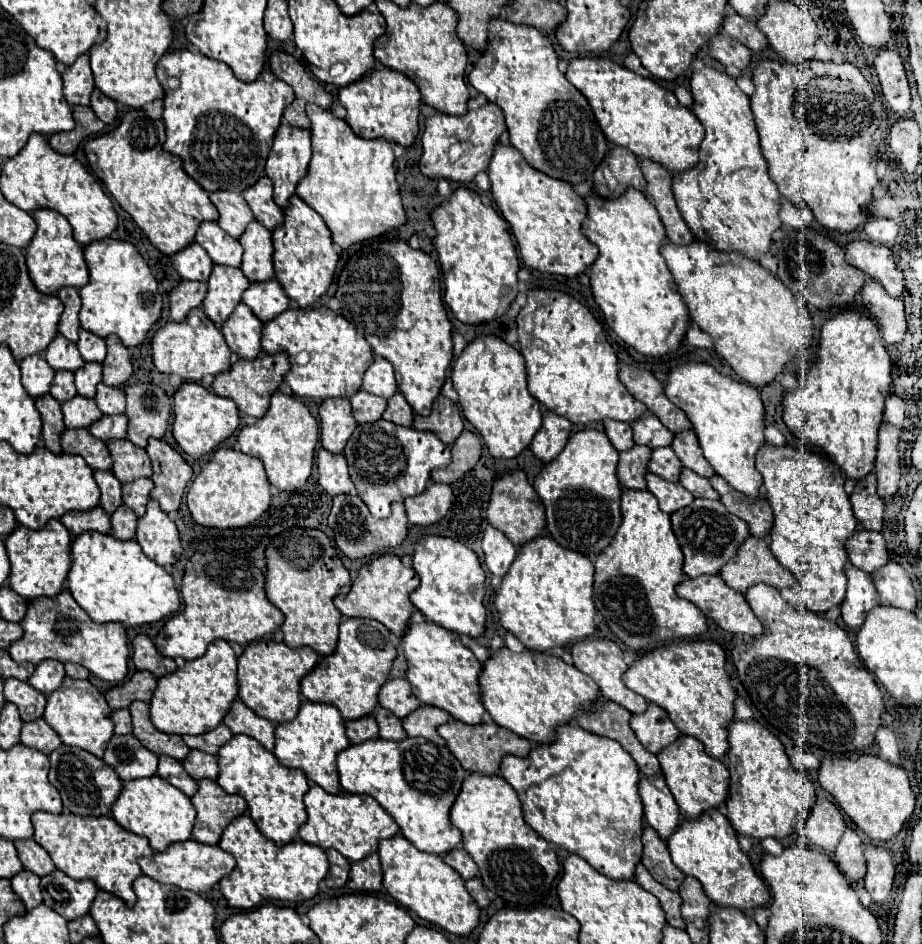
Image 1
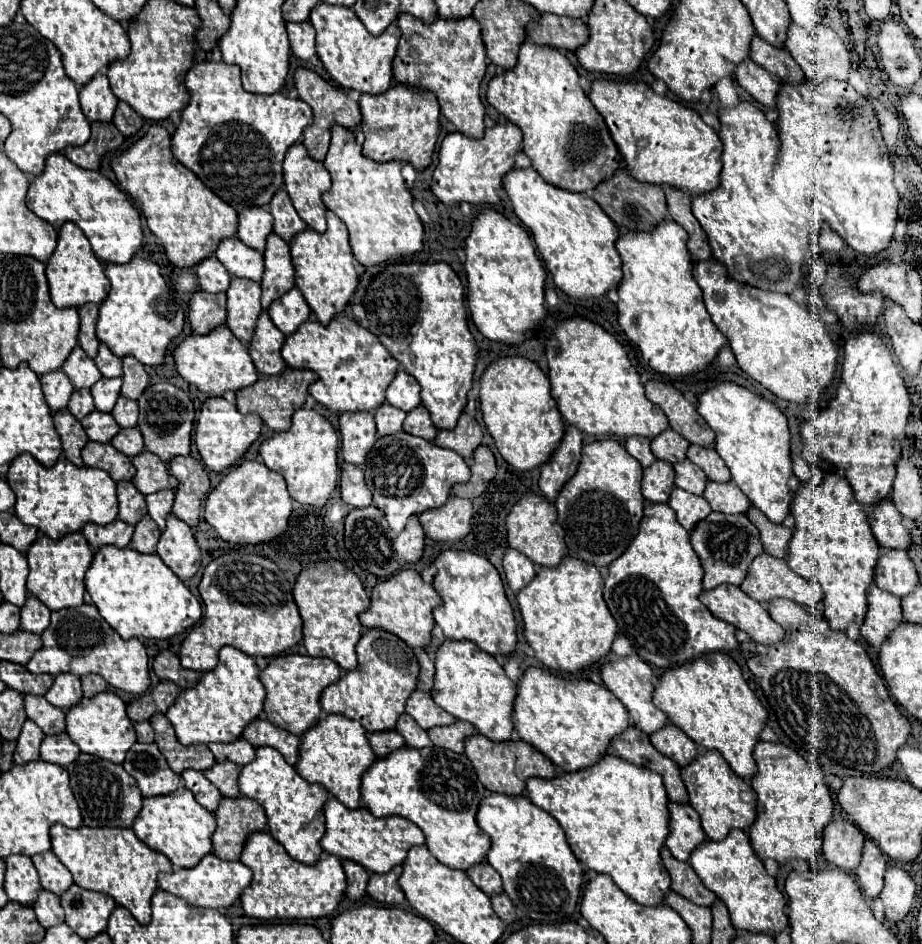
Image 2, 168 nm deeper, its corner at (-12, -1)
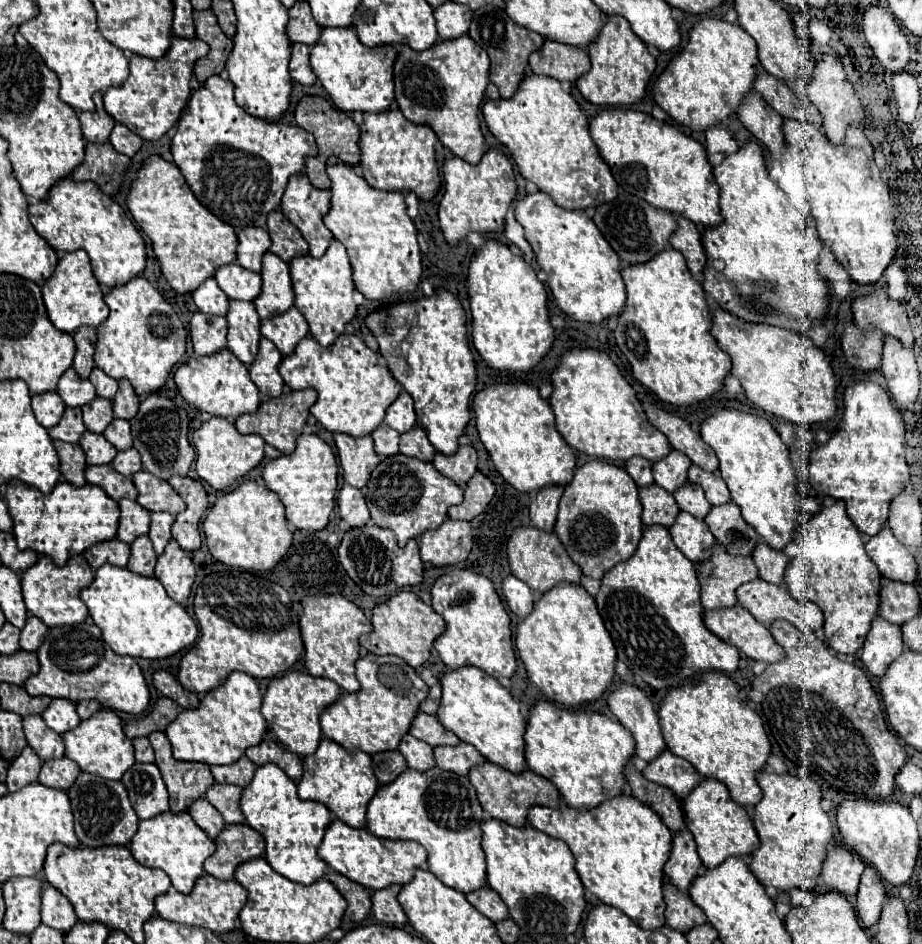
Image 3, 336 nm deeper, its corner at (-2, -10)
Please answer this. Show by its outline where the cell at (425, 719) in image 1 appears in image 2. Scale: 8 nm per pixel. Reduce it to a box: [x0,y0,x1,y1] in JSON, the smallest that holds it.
[428,720,478,754]

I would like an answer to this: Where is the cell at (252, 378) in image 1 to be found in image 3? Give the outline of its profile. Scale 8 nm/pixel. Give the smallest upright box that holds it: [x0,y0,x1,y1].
[234,389,316,453]

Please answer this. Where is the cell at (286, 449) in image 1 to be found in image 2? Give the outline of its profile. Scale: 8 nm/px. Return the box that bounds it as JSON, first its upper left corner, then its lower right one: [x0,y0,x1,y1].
[260,408,338,506]

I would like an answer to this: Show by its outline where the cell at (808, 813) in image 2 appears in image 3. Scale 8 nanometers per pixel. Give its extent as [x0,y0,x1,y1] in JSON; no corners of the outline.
[750,769,834,891]

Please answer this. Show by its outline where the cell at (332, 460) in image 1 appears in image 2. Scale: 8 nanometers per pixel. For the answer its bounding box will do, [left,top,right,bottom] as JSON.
[340,464,372,508]

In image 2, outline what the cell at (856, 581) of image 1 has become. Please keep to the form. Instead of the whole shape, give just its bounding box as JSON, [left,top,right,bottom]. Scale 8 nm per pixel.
[860,584,902,648]

